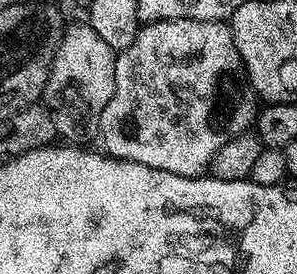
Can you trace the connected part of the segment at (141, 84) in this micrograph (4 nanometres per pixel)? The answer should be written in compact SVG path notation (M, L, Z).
M150 20L142 23L135 34L135 42L127 46L122 52L117 53L115 62L115 90L111 94L111 102L101 115L101 130L99 133L100 147L116 160L130 160L139 162L143 166L151 166L155 170L167 170L171 174L180 176L201 176L215 158L215 154L227 142L237 136L250 131L254 127L255 117L259 111L258 101L255 99L253 87L245 79L245 67L239 58L239 50L235 46L233 29L223 20Z

